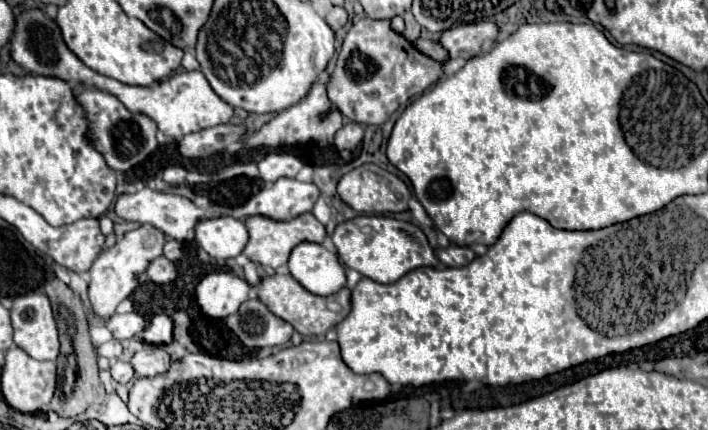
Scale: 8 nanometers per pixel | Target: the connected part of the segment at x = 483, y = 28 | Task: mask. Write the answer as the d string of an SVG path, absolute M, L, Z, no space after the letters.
M479 21L479 23L459 25L443 31L439 43L449 53L451 59L457 59L457 57L471 59L481 53L481 45L487 39L491 41L497 39L497 25L489 21Z

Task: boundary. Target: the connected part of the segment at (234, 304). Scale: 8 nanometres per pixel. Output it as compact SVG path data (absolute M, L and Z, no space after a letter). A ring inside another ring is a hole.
M215 271L201 279L195 289L197 305L203 315L211 319L225 319L233 315L247 299L251 285L231 271Z

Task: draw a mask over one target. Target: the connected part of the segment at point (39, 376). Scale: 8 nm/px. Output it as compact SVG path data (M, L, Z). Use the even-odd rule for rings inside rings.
M19 347L7 351L5 367L1 371L1 393L9 407L21 413L37 413L49 405L55 385L57 385L57 367L53 361L37 361Z

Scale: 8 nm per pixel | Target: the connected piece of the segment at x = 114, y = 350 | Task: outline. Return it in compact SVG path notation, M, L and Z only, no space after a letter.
M111 339L109 343L101 345L97 351L99 351L99 355L105 355L105 357L119 357L121 355L121 345L119 345L119 341Z

